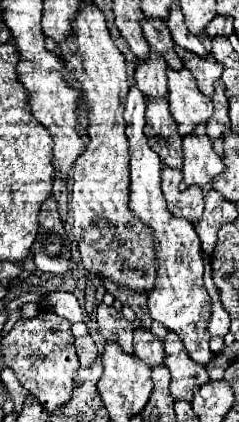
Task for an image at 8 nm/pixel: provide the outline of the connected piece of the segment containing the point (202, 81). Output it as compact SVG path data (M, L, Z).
M175 47L175 51L181 57L183 65L195 75L199 91L203 95L207 95L207 97L213 97L213 93L215 93L215 81L221 79L223 67L219 67L211 55L207 59L201 59L201 57L197 57L195 53L191 53L191 51L183 49L183 47Z

